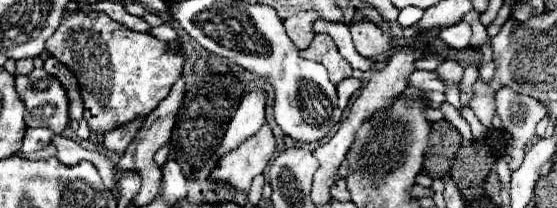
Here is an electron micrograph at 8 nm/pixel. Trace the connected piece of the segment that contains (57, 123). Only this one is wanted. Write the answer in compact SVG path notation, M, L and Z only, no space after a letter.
M34 69L30 75L16 75L16 91L20 99L26 103L28 127L50 127L58 135L68 127L68 95L60 81L56 81L56 77L52 77L44 69Z

